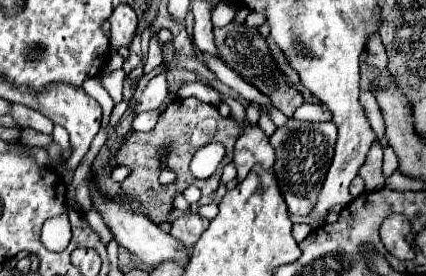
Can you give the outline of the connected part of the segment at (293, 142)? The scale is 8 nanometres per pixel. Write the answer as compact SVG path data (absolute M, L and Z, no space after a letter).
M289 119L283 127L279 127L271 137L269 137L273 149L275 149L275 177L279 183L279 189L283 193L283 199L289 207L289 213L293 215L307 215L311 213L319 189L323 187L331 157L333 157L333 147L337 141L337 129L335 123L311 123L311 121L299 121L299 119Z

